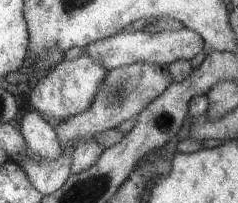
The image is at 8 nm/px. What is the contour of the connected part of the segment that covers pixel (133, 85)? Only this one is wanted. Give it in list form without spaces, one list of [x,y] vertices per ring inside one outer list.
[[[135,62],[106,71],[96,87],[95,99],[82,112],[64,117],[53,127],[60,146],[71,145],[70,171],[79,173],[99,157],[104,150],[97,141],[99,133],[115,129],[122,121],[136,116],[152,99],[155,99],[168,85],[169,73],[166,65]]]

